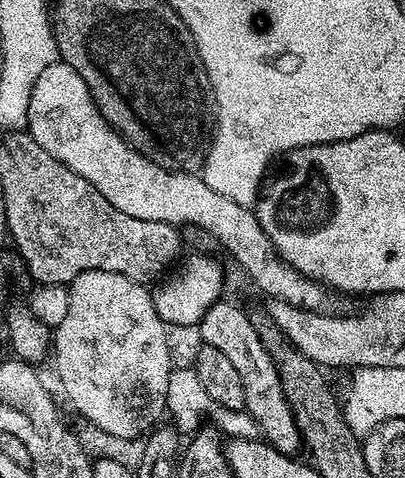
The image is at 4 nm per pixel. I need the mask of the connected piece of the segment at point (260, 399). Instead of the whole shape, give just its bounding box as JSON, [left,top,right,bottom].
[198,298,302,457]

